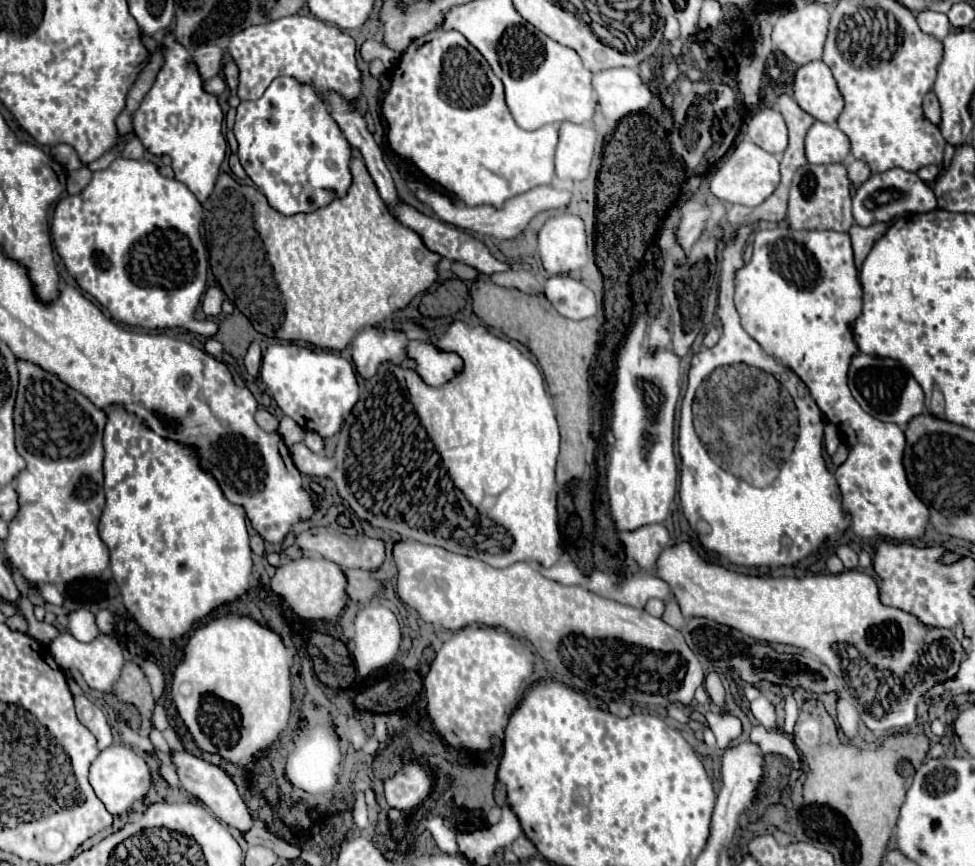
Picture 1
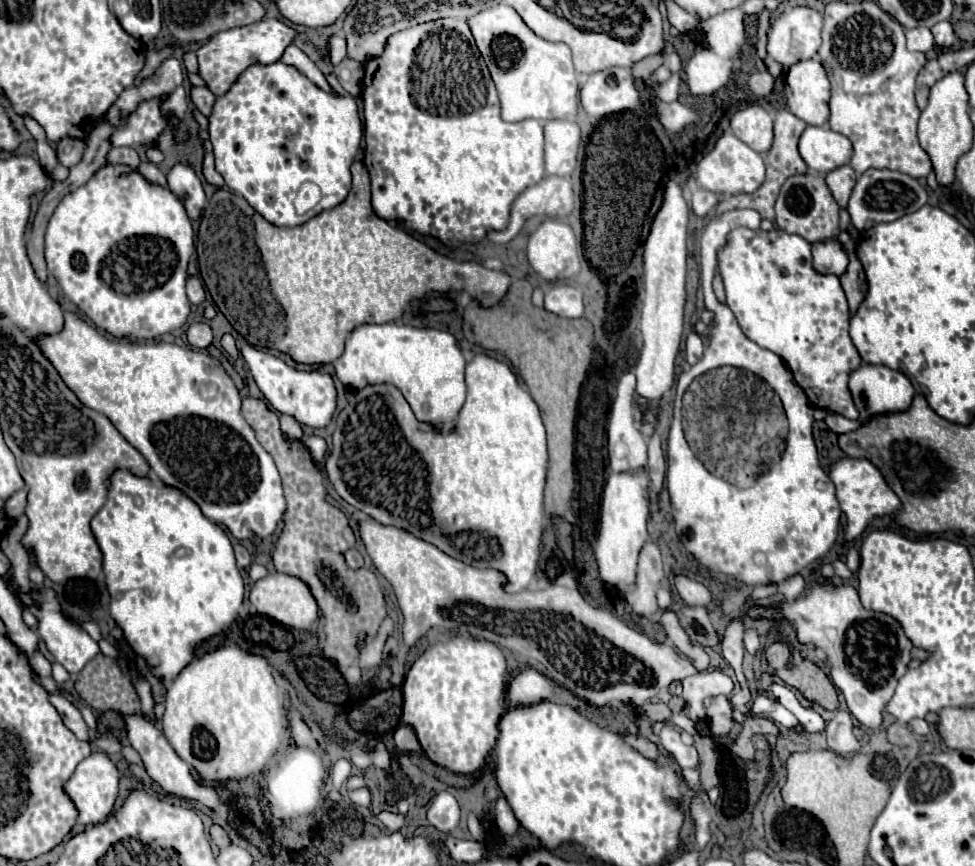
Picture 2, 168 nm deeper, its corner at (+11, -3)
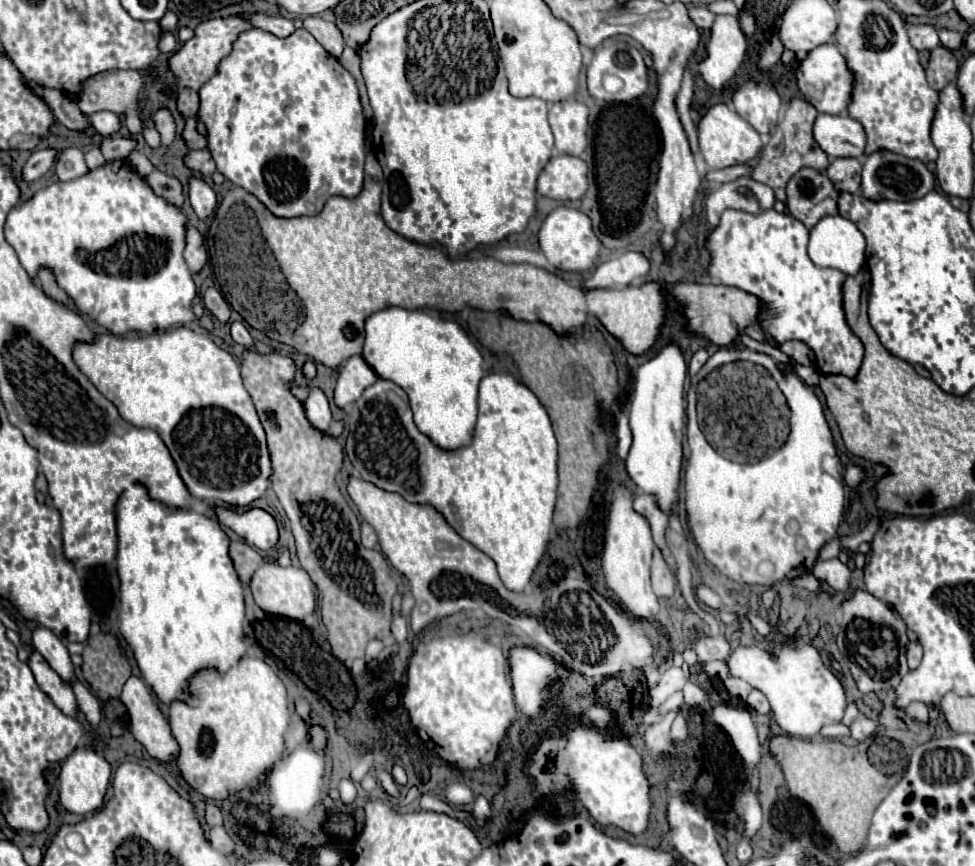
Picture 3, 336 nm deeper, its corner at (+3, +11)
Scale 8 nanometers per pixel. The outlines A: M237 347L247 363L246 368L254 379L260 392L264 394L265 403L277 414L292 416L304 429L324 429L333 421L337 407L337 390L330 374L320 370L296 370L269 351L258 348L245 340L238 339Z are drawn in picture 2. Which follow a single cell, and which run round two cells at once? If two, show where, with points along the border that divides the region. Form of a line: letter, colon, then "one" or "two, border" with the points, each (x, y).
A: one

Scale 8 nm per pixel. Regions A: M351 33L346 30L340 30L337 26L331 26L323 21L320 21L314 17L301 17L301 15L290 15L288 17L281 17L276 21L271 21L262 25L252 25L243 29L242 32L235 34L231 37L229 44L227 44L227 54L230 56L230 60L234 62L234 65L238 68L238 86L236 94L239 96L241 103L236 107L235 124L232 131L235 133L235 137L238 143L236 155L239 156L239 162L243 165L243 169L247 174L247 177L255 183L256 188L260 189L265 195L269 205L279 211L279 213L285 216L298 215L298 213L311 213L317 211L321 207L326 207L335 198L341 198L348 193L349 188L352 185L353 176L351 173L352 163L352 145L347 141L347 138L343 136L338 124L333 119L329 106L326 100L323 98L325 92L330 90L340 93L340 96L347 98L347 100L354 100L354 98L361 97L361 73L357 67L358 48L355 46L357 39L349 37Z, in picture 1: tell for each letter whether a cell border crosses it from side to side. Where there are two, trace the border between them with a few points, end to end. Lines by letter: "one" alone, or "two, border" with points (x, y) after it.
A: two, border (322, 97), (308, 83), (300, 82), (293, 76), (280, 75), (256, 99), (241, 100)

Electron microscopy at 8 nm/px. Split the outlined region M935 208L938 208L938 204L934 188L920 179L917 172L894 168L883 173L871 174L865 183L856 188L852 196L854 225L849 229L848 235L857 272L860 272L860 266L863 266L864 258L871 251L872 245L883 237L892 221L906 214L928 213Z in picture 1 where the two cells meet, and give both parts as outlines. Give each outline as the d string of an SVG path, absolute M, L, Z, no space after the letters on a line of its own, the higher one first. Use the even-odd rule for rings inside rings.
M888 169L883 173L871 174L869 179L856 188L852 196L854 223L869 227L877 222L890 222L906 214L928 213L938 208L934 188L917 176L917 172L904 169Z
M877 222L869 227L862 227L854 223L848 231L850 236L851 245L854 253L854 263L857 268L857 272L860 272L860 266L863 266L864 258L867 257L872 249L872 245L883 237L887 232L890 222Z

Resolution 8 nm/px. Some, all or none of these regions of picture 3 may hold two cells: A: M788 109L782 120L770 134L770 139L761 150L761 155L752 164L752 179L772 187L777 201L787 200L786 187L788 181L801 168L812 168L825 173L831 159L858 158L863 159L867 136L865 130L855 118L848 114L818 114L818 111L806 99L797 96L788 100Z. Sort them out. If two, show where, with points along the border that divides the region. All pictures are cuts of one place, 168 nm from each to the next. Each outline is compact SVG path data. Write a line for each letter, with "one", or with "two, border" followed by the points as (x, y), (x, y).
A: two, border (818, 114), (812, 124), (813, 138), (830, 159)

